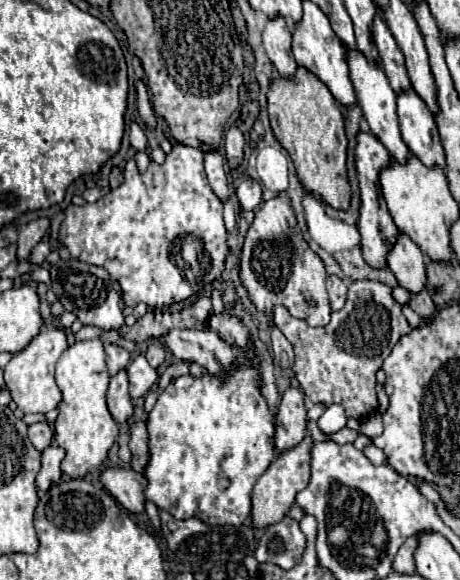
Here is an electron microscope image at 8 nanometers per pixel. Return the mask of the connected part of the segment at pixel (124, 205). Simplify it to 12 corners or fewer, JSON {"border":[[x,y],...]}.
{"border":[[203,152],[97,202],[59,238],[103,266],[129,308],[199,294],[229,254]]}

